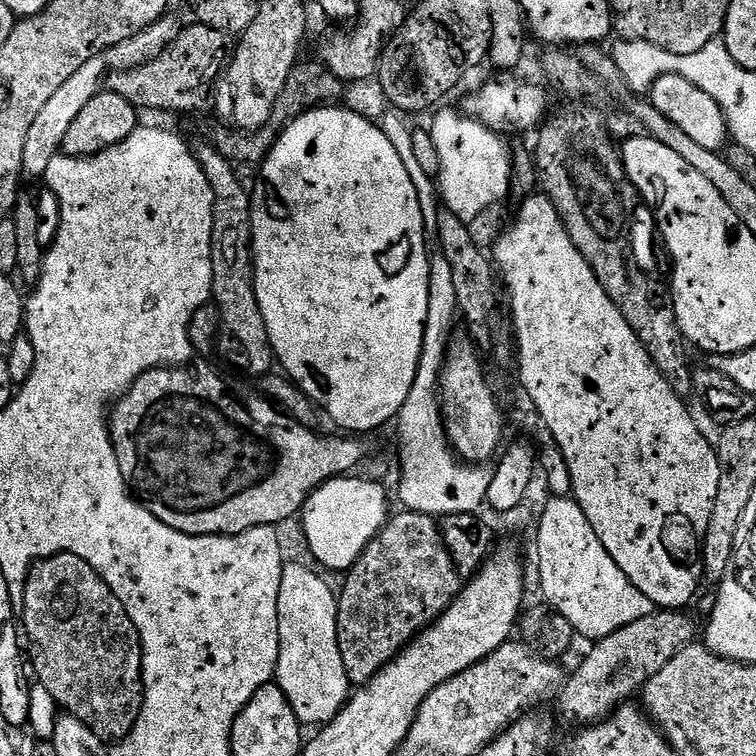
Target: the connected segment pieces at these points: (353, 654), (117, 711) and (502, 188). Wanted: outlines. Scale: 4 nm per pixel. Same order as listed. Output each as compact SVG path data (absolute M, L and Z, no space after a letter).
M400 510L397 516L395 513L376 533L343 580L344 589L338 592L338 650L342 650L342 666L346 666L348 679L356 686L363 686L395 660L405 644L452 605L462 587L462 577L446 550L437 517L407 510Z
M69 552L36 561L24 587L22 632L30 649L31 671L59 707L90 726L100 740L123 742L142 710L144 651L130 614L103 578Z
M450 108L439 109L430 131L440 157L437 189L445 209L467 224L474 223L491 204L509 195L513 149L501 133L487 128L471 116Z

